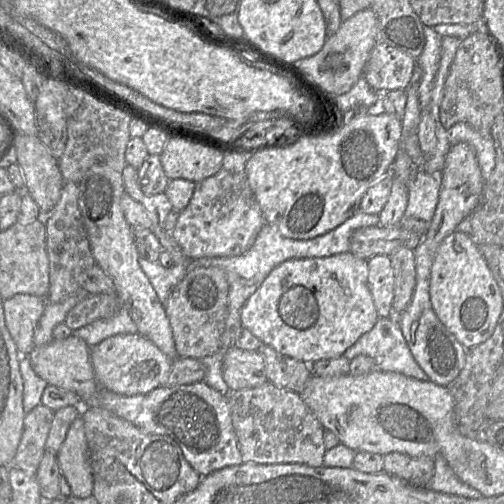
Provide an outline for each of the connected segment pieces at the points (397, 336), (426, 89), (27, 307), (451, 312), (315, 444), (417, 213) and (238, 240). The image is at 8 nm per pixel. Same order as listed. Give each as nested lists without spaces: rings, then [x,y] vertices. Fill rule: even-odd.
[[[394,314],[379,318],[370,331],[343,353],[349,361],[358,355],[370,357],[373,370],[399,373],[420,381],[429,379],[413,358]]]
[[[424,26],[424,35],[425,46],[416,62],[422,69],[418,88],[419,105],[421,111],[428,111],[441,59],[442,36],[428,26]]]
[[[16,294],[4,300],[5,324],[21,355],[29,355],[35,348],[34,331],[47,302],[46,298],[29,294]]]
[[[460,231],[447,235],[439,245],[431,267],[429,295],[438,319],[466,349],[491,336],[503,308],[500,289],[478,246]]]
[[[267,382],[225,394],[230,405],[243,462],[261,464],[302,463],[323,466],[326,451],[324,427],[302,400],[300,393]]]
[[[419,169],[415,180],[408,185],[408,201],[404,217],[413,217],[430,222],[439,197],[440,176]]]
[[[222,168],[215,175],[196,183],[192,198],[187,207],[180,212],[171,235],[188,259],[232,257],[242,255],[252,247],[265,223],[264,216],[255,202],[253,192],[245,177],[245,170],[243,175]]]

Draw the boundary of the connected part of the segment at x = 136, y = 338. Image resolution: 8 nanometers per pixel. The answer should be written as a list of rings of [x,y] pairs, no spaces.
[[[138,333],[118,334],[103,340],[91,347],[90,358],[98,384],[121,395],[144,394],[163,386],[173,362],[173,358]]]

